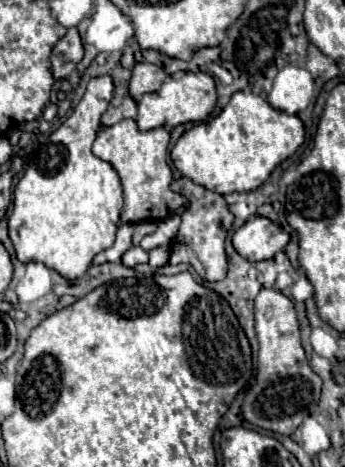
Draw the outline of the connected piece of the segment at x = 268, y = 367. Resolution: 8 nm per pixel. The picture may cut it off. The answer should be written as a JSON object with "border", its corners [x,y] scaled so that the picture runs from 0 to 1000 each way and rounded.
{"border":[[[759,619],[736,653],[742,713],[754,730],[748,799],[736,824],[707,850],[701,884],[707,897],[742,914],[817,931],[846,931],[875,897],[899,884],[899,876],[922,863],[933,812],[904,794],[899,773],[881,756],[852,649],[812,623]]]}

